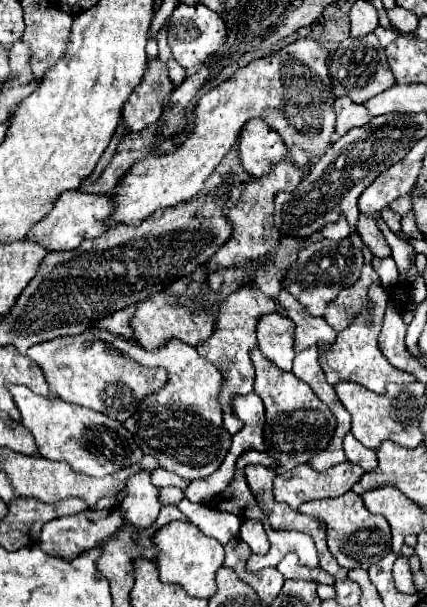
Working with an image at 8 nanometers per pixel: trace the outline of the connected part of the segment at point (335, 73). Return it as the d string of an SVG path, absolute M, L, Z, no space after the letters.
M368 33L364 37L348 37L346 41L340 43L340 47L330 55L330 77L334 85L334 93L338 97L346 95L354 99L356 103L364 103L366 99L378 95L380 91L392 87L396 83L388 61L384 47L376 39L374 33Z

